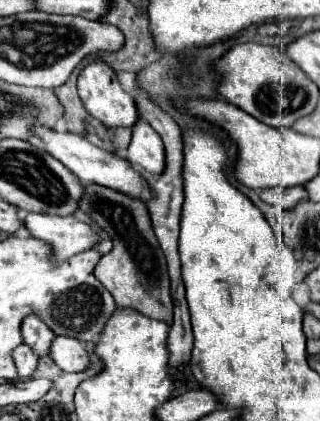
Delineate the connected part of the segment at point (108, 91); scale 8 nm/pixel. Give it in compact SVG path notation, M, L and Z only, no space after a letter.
M95 59L87 67L83 67L81 73L79 73L79 79L77 79L77 87L79 87L79 97L83 101L83 107L99 123L105 123L111 129L133 127L135 125L137 109L133 105L133 97L121 87L121 83L117 79L117 73L113 71L113 67L109 63Z

